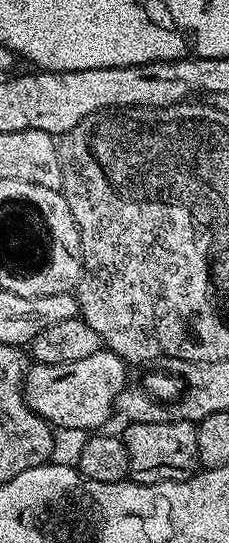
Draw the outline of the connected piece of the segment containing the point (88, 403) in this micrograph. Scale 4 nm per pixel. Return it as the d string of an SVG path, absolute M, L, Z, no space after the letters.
M99 349L86 359L74 363L33 364L22 386L24 402L44 421L56 429L74 427L100 431L117 412L116 401L129 384L129 366L109 349Z

